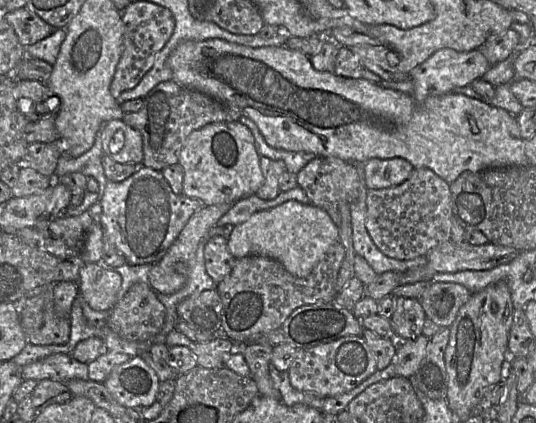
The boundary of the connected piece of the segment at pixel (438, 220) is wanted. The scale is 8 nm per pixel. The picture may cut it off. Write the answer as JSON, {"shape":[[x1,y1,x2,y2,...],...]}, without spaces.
{"shape":[[428,168,415,169,402,184,385,189,368,189,366,229,386,256,411,260,451,240,452,195,450,184]]}

